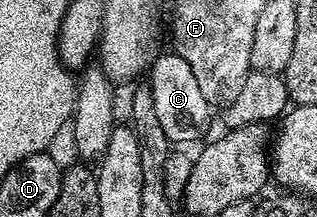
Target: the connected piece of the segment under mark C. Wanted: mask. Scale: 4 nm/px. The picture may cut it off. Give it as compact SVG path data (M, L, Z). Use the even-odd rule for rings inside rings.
M174 52L160 53L151 63L149 85L153 92L153 104L157 111L157 121L172 144L195 142L211 126L213 107L205 100L201 87L189 68L189 63L181 60ZM151 78L151 79L150 79Z

